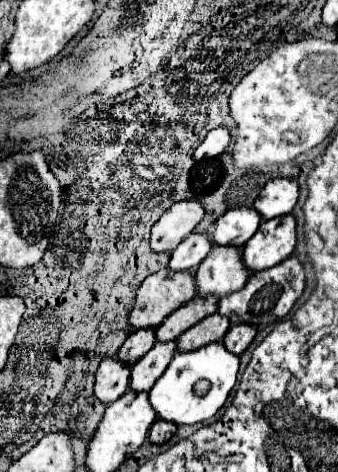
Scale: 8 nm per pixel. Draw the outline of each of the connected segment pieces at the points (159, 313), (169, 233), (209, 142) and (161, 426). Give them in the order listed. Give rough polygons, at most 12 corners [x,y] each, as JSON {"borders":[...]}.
{"borders":[[[165,267],[139,287],[129,323],[157,327],[193,299],[195,273]],[[179,201],[151,229],[153,251],[173,251],[203,219]],[[227,127],[211,129],[195,151],[195,161],[221,155],[231,141]],[[157,419],[149,429],[151,443],[169,441],[177,425]]]}

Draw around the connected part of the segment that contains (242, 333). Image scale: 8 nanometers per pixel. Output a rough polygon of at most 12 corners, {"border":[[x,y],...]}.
{"border":[[233,325],[223,343],[227,351],[241,355],[251,345],[257,329]]}

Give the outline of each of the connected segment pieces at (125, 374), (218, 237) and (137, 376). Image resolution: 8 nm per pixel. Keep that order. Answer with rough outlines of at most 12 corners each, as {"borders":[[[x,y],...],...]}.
{"borders":[[[103,357],[95,373],[95,395],[117,401],[129,387],[129,365]],[[255,207],[229,209],[211,235],[243,247],[263,217]],[[155,343],[131,367],[131,389],[149,391],[177,343]]]}

